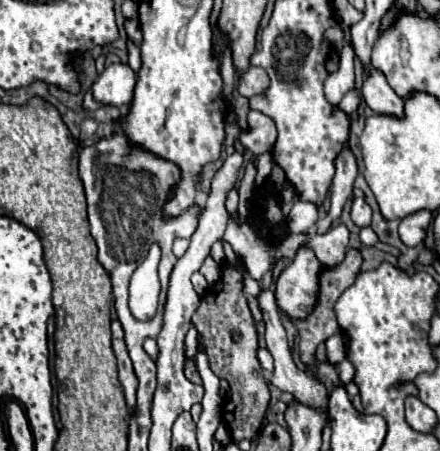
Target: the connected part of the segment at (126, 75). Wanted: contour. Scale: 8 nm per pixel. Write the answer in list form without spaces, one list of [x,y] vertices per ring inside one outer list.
[[[112,63],[92,85],[94,99],[104,105],[116,105],[121,118],[128,115],[132,91],[136,83],[136,73],[126,63]]]

